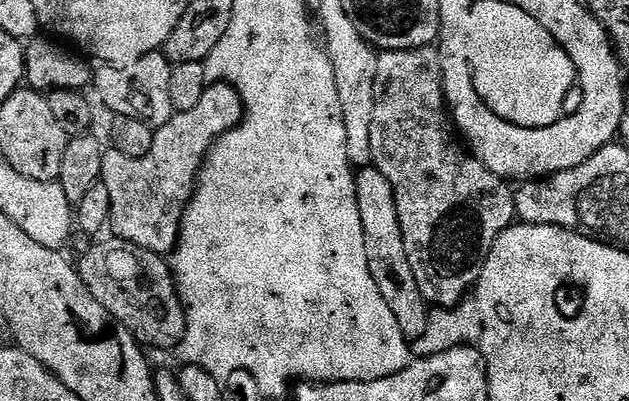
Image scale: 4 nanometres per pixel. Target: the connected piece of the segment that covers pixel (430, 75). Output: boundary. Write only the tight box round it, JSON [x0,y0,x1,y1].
[370,48,517,309]

